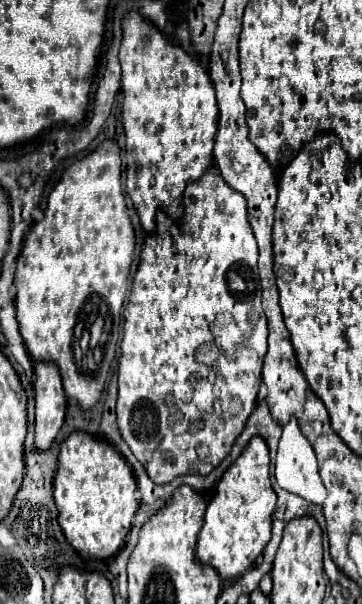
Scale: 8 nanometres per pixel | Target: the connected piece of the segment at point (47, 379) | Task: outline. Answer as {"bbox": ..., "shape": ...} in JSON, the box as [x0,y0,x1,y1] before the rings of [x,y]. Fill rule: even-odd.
{"bbox":[36,362,66,450],"shape":[[[36,362],[36,448],[48,450],[60,432],[66,416],[66,396],[56,364]]]}

